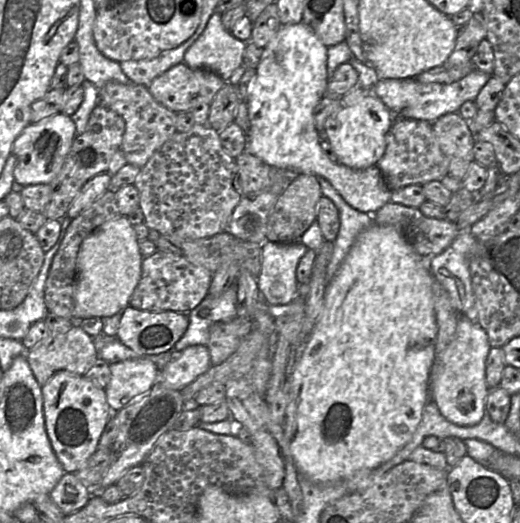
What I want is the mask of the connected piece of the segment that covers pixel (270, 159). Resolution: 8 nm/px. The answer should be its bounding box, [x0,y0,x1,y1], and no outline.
[246,22,391,215]

